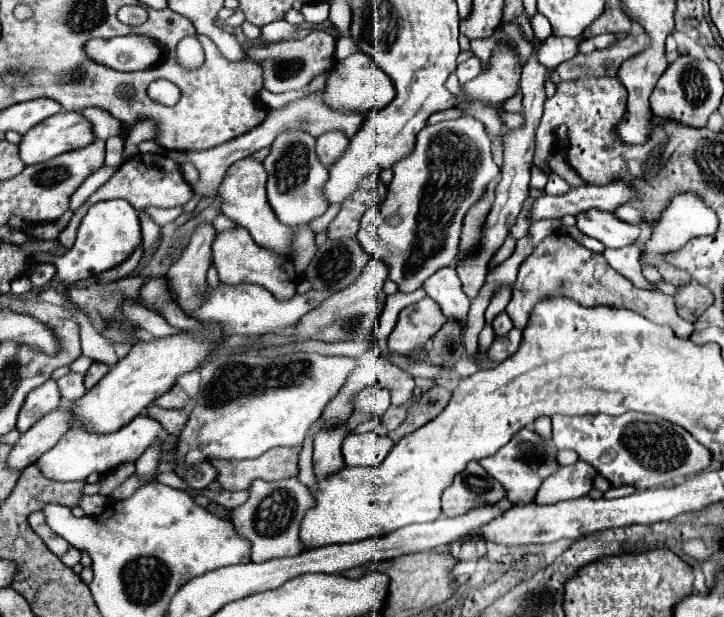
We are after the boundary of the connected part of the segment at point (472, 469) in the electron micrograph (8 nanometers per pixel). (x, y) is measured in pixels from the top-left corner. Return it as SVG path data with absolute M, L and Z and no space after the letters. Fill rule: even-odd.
M473 461L461 475L457 475L453 485L445 489L441 505L447 517L459 517L475 507L497 505L505 499L505 487L493 479L477 461Z

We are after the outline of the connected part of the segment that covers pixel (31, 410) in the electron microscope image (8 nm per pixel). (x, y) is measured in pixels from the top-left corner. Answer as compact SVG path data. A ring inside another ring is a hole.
M53 379L45 381L43 385L39 385L37 389L33 389L25 401L23 407L19 411L17 417L17 429L21 433L25 433L27 429L31 429L41 417L45 417L49 411L55 411L61 405L61 393L59 387Z

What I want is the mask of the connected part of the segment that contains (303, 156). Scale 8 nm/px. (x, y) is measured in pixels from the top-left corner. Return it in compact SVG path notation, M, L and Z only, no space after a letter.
M287 131L285 135L279 135L271 145L271 153L263 161L263 167L269 175L267 199L283 225L293 229L303 227L327 211L329 203L323 195L323 187L329 179L329 173L315 155L315 139L311 135L299 131Z

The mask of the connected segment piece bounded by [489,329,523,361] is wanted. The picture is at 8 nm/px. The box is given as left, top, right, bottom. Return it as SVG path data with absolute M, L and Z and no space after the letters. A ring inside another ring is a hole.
M513 329L509 335L505 335L505 339L495 339L493 347L489 349L489 357L493 361L505 361L519 349L521 339L523 339L521 331L517 331L517 329Z

